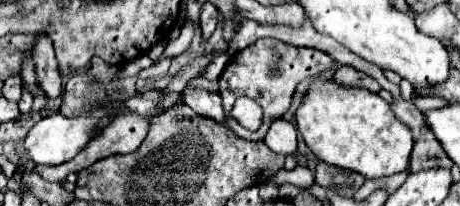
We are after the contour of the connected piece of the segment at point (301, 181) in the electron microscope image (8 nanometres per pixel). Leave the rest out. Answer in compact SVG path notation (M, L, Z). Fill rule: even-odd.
M297 165L293 171L285 171L281 169L273 181L277 181L277 185L283 185L283 183L293 183L297 187L309 187L313 185L313 173L309 171L309 167L305 165Z

